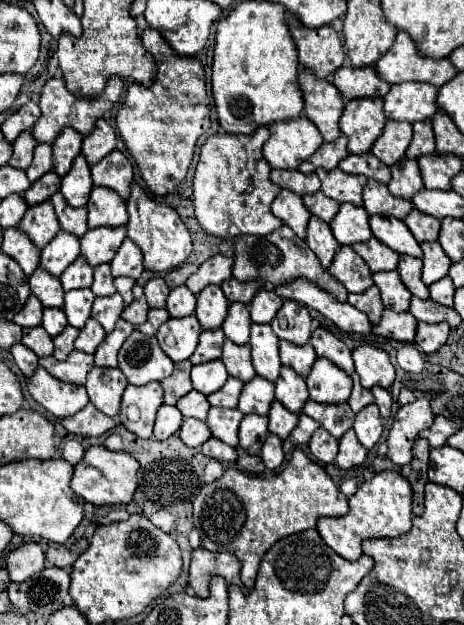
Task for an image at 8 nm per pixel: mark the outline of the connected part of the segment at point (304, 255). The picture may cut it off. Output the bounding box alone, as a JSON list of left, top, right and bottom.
[232,226,348,302]

